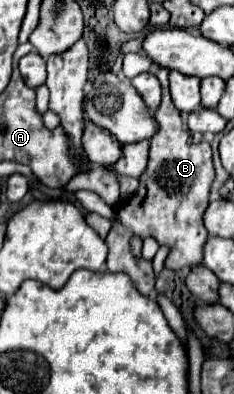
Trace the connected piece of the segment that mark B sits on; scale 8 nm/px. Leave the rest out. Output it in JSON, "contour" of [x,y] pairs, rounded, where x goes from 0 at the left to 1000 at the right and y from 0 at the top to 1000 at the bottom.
{"contour":[[[662,170],[662,195],[688,206],[697,221],[697,256],[662,287],[688,327],[645,358],[637,383],[637,419],[594,459],[594,480],[568,505],[543,515],[526,536],[500,536],[517,566],[483,566],[449,617],[466,627],[457,647],[457,683],[466,688],[526,688],[560,703],[577,728],[637,749],[654,739],[662,708],[645,668],[603,657],[577,662],[551,632],[560,596],[603,602],[662,602],[679,622],[722,622],[731,642],[705,662],[705,678],[739,688],[774,688],[782,678],[842,678],[868,662],[868,622],[893,602],[868,571],[868,541],[893,520],[893,485],[919,454],[919,429],[902,409],[902,373],[893,363],[816,363],[816,348],[774,322],[774,287],[748,277],[722,236],[722,180],[697,170]]]}

